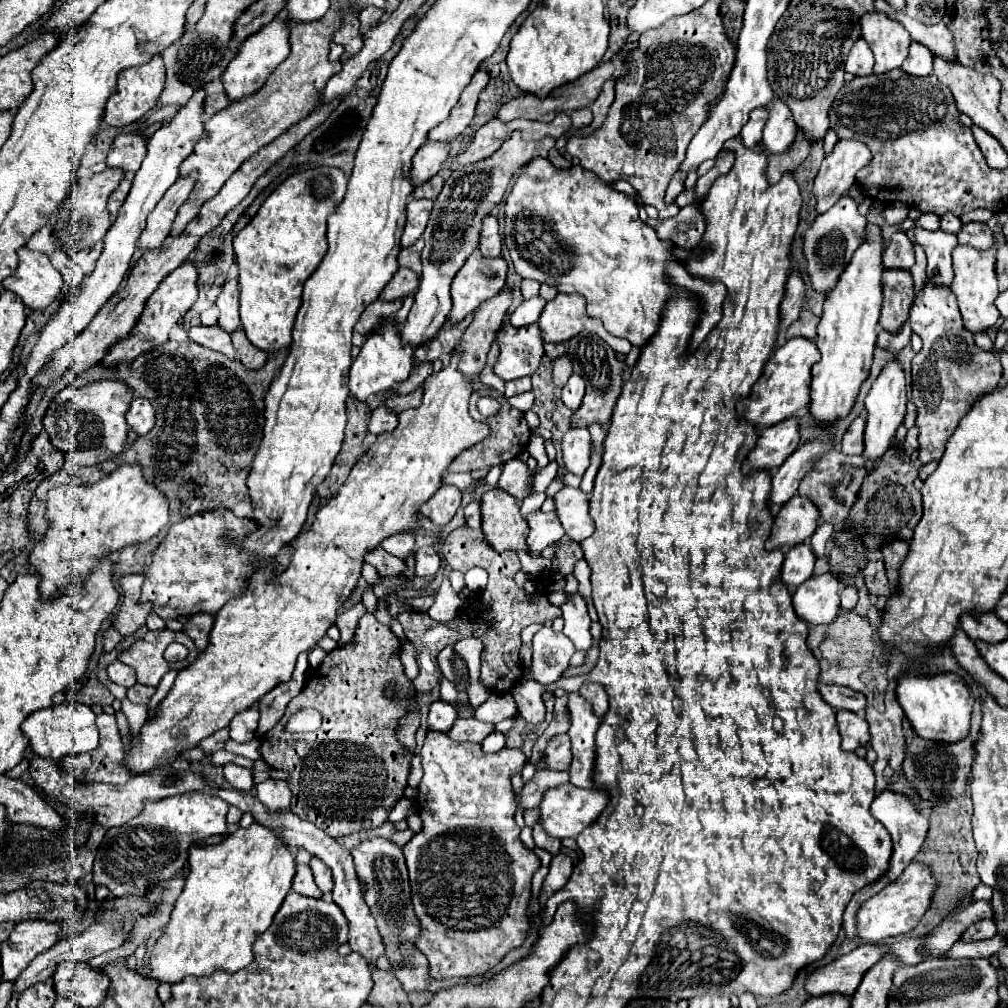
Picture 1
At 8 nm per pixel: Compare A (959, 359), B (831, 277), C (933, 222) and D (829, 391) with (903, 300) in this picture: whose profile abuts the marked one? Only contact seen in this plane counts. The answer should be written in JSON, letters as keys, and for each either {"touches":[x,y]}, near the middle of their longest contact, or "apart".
{"A":{"touches":[911,307]},"B":"apart","C":"apart","D":{"touches":[882,297]}}

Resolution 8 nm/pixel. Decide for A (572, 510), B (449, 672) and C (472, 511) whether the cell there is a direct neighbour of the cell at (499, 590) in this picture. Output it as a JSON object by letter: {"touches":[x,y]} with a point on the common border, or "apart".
{"A":"apart","B":{"touches":[437,659]},"C":{"touches":[472,528]}}

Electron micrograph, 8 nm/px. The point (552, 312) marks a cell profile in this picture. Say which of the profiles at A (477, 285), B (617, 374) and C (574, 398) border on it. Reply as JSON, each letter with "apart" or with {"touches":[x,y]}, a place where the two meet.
{"A":"apart","B":{"touches":[592,334]},"C":"apart"}

